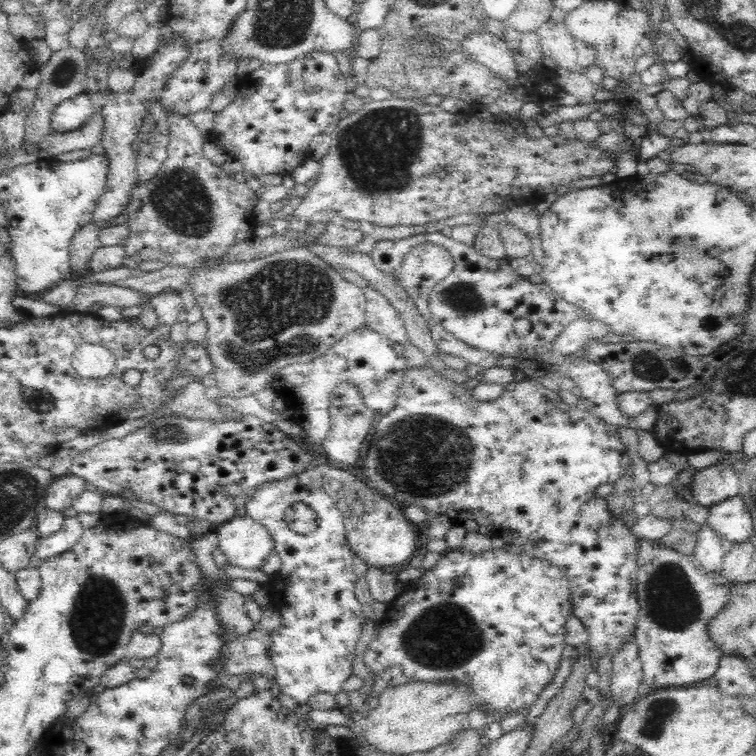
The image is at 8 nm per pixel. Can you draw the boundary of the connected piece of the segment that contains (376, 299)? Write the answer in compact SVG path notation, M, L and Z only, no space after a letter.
M366 283L362 289L367 300L366 326L395 343L403 344L408 341L403 320L391 302L381 292Z

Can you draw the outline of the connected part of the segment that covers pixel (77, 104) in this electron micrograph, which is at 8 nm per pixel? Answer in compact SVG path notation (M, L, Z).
M86 92L64 100L52 111L50 119L52 129L58 133L66 133L82 128L98 110L97 104L98 101Z

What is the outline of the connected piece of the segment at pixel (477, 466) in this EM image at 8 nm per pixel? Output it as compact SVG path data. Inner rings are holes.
M428 364L406 369L404 380L399 386L398 394L396 395L397 399L395 400L394 409L386 415L378 416L369 435L369 440L357 471L362 474L362 470L364 470L368 480L374 482L376 490L382 492L384 497L392 504L400 507L415 504L426 512L432 511L436 512L436 514L448 515L454 525L462 525L464 520L468 520L470 517L475 518L482 530L487 530L489 526L494 526L494 522L496 522L496 530L502 530L502 528L504 530L520 530L520 532L524 530L530 536L530 540L540 546L540 550L528 549L524 550L524 554L547 560L555 567L560 567L560 570L564 572L569 580L571 601L574 609L572 615L578 618L582 625L588 629L589 638L586 644L590 648L590 653L592 653L594 658L604 657L605 655L614 657L623 641L635 631L638 623L638 614L641 610L637 599L639 538L635 537L630 530L630 523L625 523L621 517L614 518L612 516L612 511L607 505L607 499L596 497L596 488L601 484L615 484L618 478L628 476L631 478L633 469L631 468L630 455L633 453L628 451L627 446L620 440L616 427L599 420L584 407L579 408L564 403L559 391L554 390L553 386L542 378L526 376L522 381L512 381L510 384L505 384L502 396L493 401L478 401L472 397L470 392L472 392L471 383L452 374L443 376L443 373L440 374L434 371Z

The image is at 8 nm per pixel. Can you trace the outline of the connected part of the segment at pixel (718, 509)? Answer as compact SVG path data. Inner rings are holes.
M740 494L709 507L706 524L720 535L727 547L748 541L755 532L752 515Z

